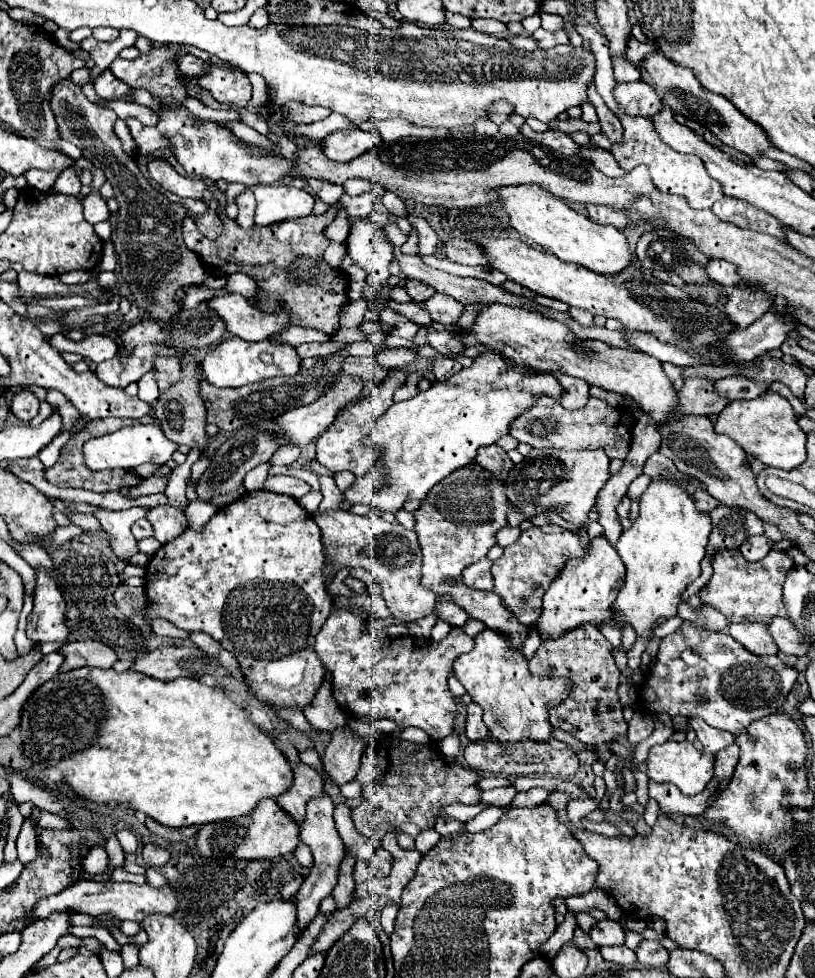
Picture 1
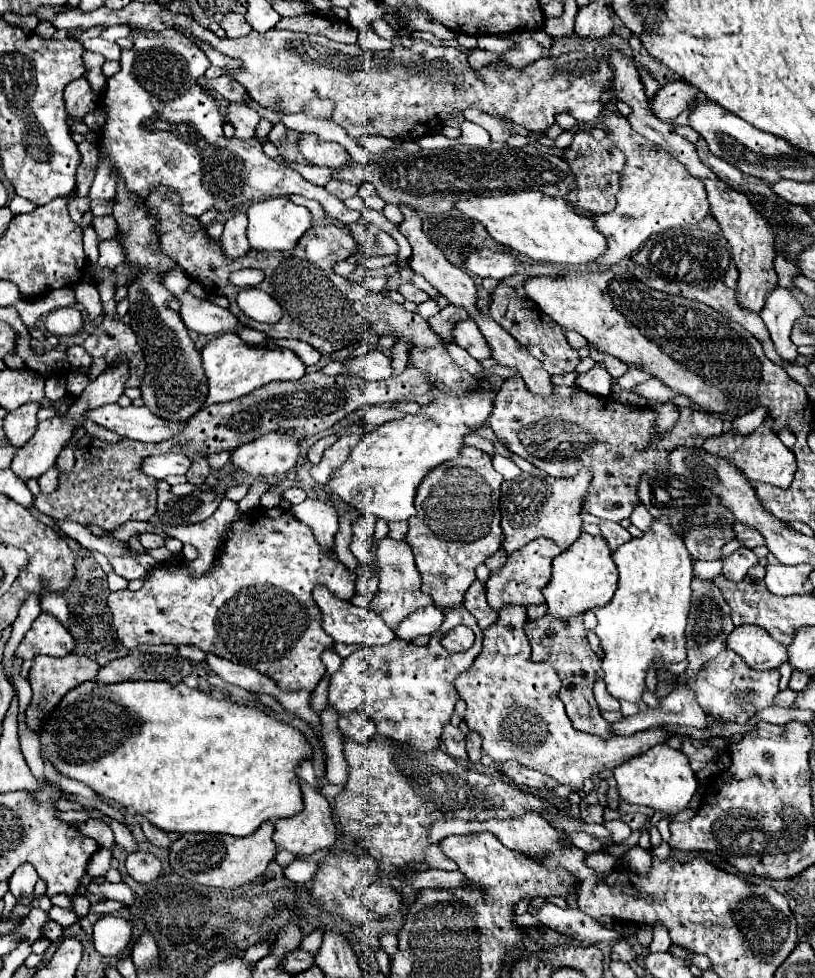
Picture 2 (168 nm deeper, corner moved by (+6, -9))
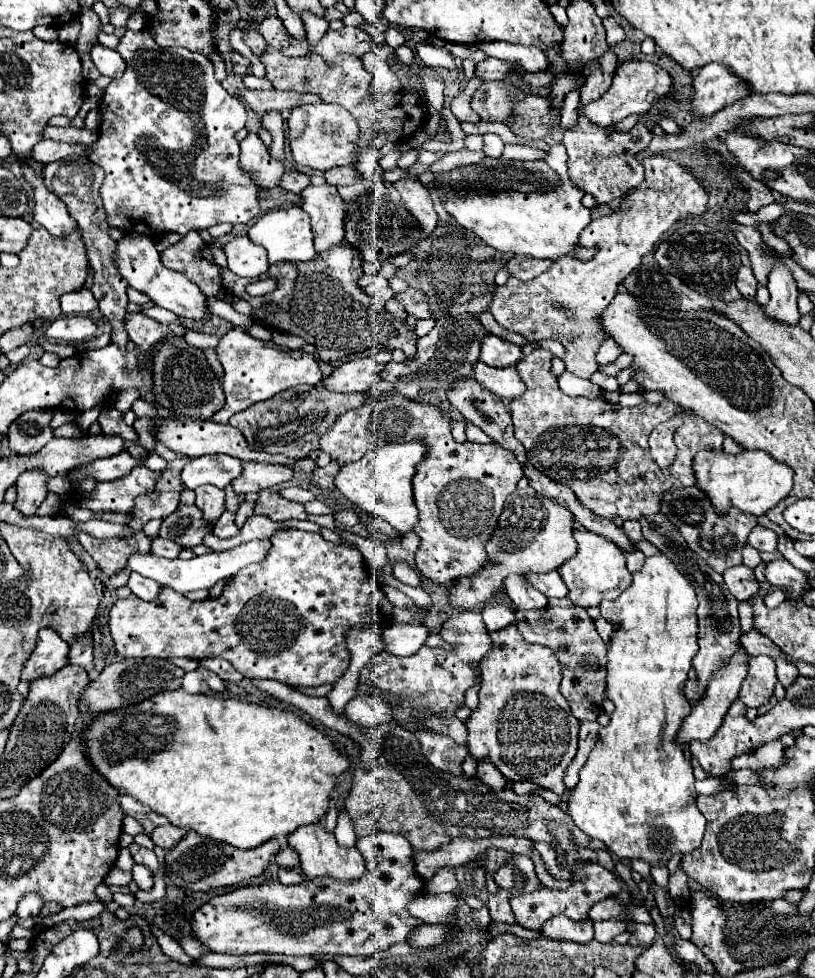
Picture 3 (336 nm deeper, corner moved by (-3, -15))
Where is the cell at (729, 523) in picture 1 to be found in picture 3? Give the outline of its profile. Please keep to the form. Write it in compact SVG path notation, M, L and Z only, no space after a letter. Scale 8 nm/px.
M756 525L748 537L748 543L752 547L756 547L758 551L776 551L776 545L778 545L778 537L774 531L762 527L762 525Z

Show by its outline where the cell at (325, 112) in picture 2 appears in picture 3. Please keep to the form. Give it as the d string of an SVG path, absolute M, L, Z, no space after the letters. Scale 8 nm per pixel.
M314 103L292 109L288 119L292 157L300 165L308 165L318 171L328 171L336 165L350 165L356 147L356 119L336 103Z

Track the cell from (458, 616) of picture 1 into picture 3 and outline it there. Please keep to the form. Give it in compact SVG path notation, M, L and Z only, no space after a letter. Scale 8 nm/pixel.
M390 625L388 631L384 631L386 649L394 655L408 657L424 645L428 635L430 629L426 625Z

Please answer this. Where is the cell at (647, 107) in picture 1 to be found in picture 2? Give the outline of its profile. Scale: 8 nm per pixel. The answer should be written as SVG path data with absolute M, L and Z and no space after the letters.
M677 79L677 81L661 87L659 93L653 99L649 99L649 105L653 105L653 111L657 113L657 117L661 121L673 123L673 119L677 115L681 115L683 111L687 111L693 105L697 93L699 91L693 85L685 83L683 79Z

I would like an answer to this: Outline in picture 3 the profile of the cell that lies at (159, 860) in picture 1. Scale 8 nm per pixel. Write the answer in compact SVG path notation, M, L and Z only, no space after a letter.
M134 865L132 875L134 875L134 881L138 883L140 889L150 889L154 885L154 877L152 877L150 869L144 865Z

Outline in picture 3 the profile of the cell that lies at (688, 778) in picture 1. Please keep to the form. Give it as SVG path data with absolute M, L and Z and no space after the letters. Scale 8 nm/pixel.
M658 553L654 557L646 557L644 565L640 571L634 573L632 585L614 601L602 601L600 605L600 613L602 617L612 625L612 639L608 645L608 697L614 701L616 709L610 715L610 723L608 727L600 729L600 743L594 747L594 751L588 757L588 763L582 767L580 771L580 783L576 785L576 789L572 791L572 795L568 797L568 815L574 819L574 823L590 837L604 841L604 845L618 857L618 859L634 859L640 857L644 861L648 861L650 865L656 863L666 863L670 859L672 853L692 853L704 835L704 827L706 827L706 819L700 815L698 805L696 805L696 791L694 791L694 775L692 775L692 765L684 759L684 751L672 743L672 739L676 737L674 733L678 731L682 719L692 711L692 707L688 705L686 697L682 695L682 683L688 679L688 671L692 667L692 659L698 651L698 643L696 643L696 635L698 635L698 623L696 623L696 591L692 587L692 583L678 571L678 567L674 567L674 563L670 563L670 559L666 559L666 555Z

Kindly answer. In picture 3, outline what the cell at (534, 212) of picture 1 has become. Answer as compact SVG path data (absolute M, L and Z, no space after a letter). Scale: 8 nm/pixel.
M554 145L546 157L546 163L560 173L564 187L560 187L558 191L552 193L518 193L518 191L508 191L508 193L490 193L490 195L466 195L464 199L460 197L450 197L444 201L444 209L468 231L476 233L486 245L504 251L504 253L512 253L512 255L530 255L534 259L562 259L562 255L574 255L574 259L592 259L594 257L594 249L588 247L578 247L578 239L580 233L588 227L588 223L592 221L592 211L586 209L582 205L582 191L576 189L568 177L568 167L566 167L568 155L566 155L566 147Z

